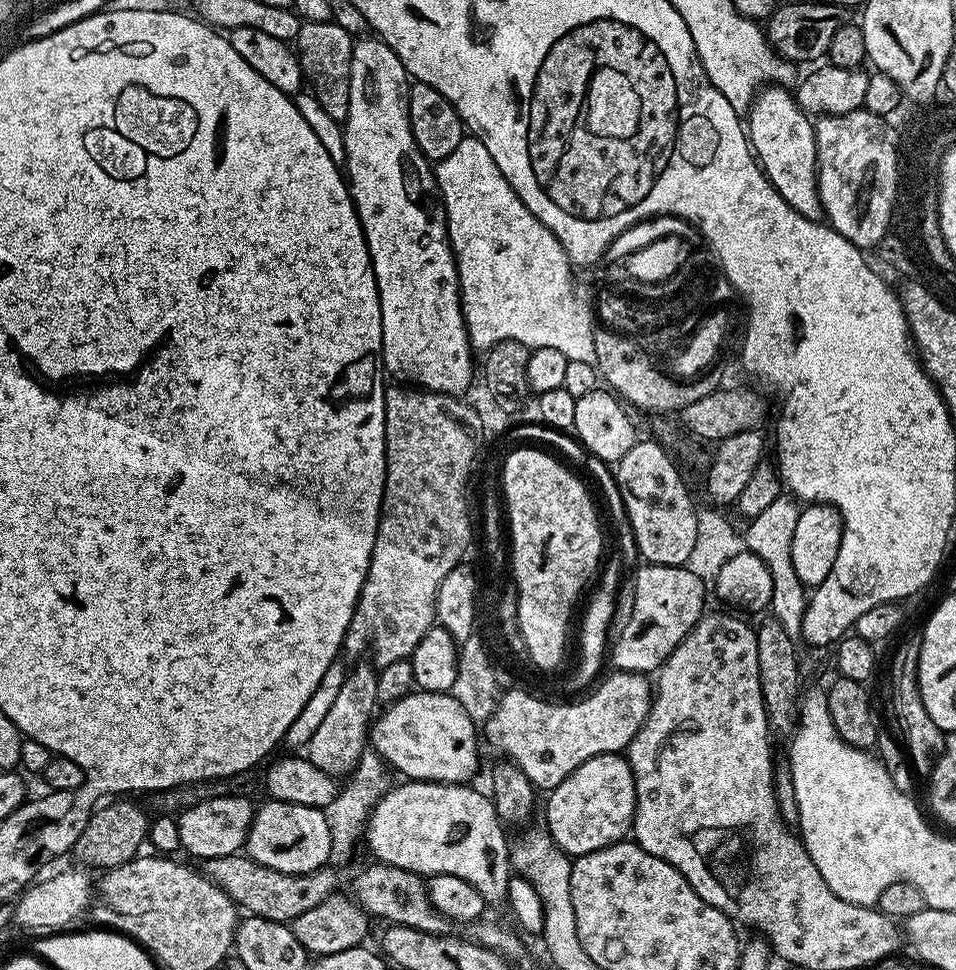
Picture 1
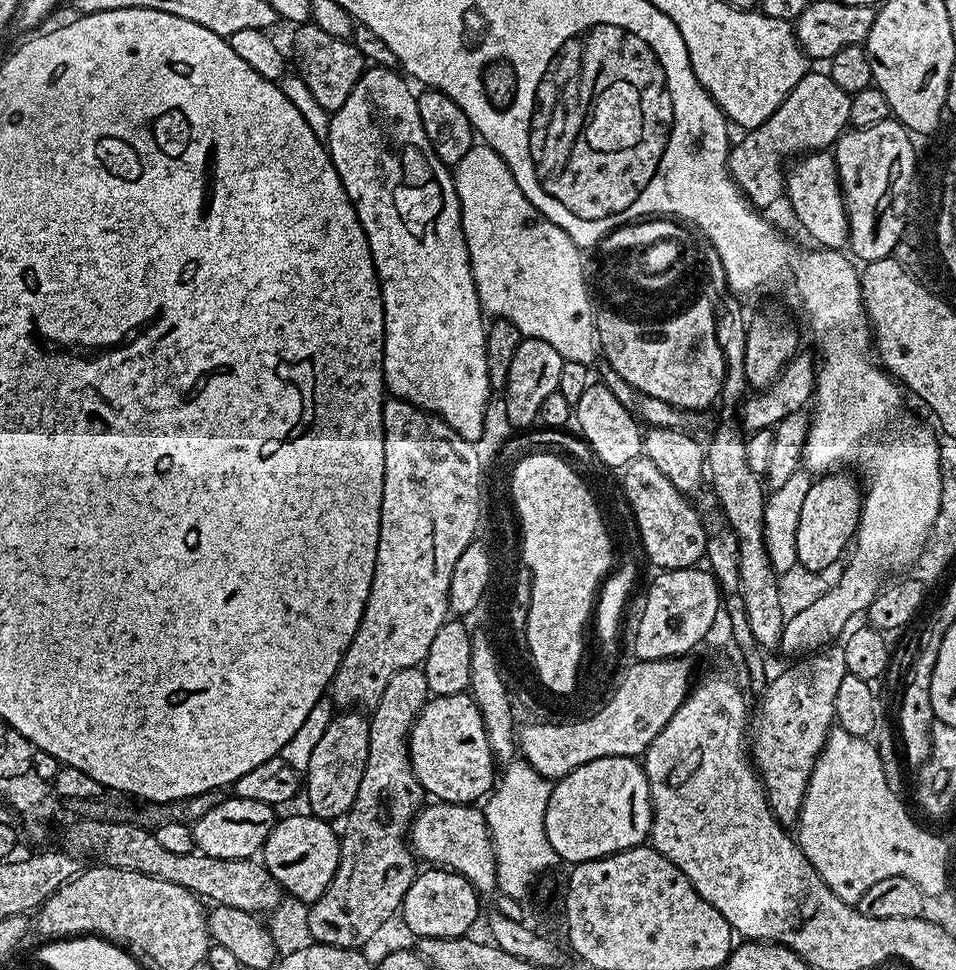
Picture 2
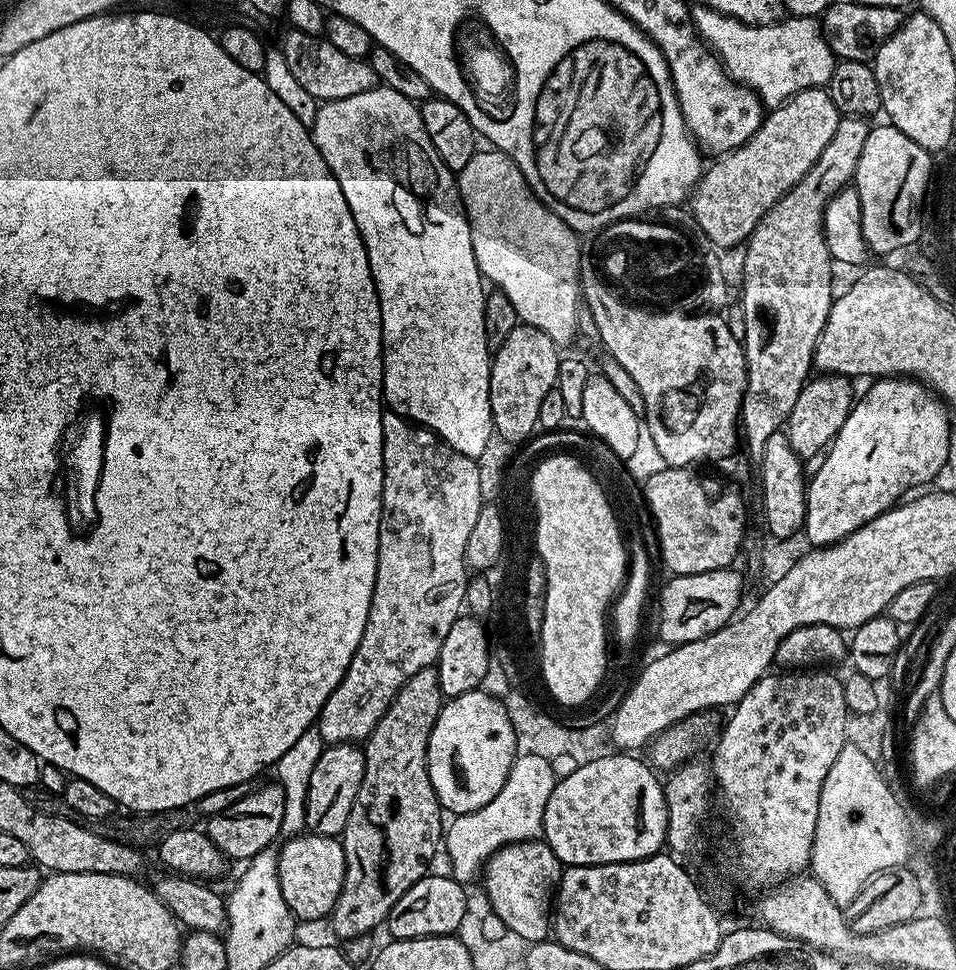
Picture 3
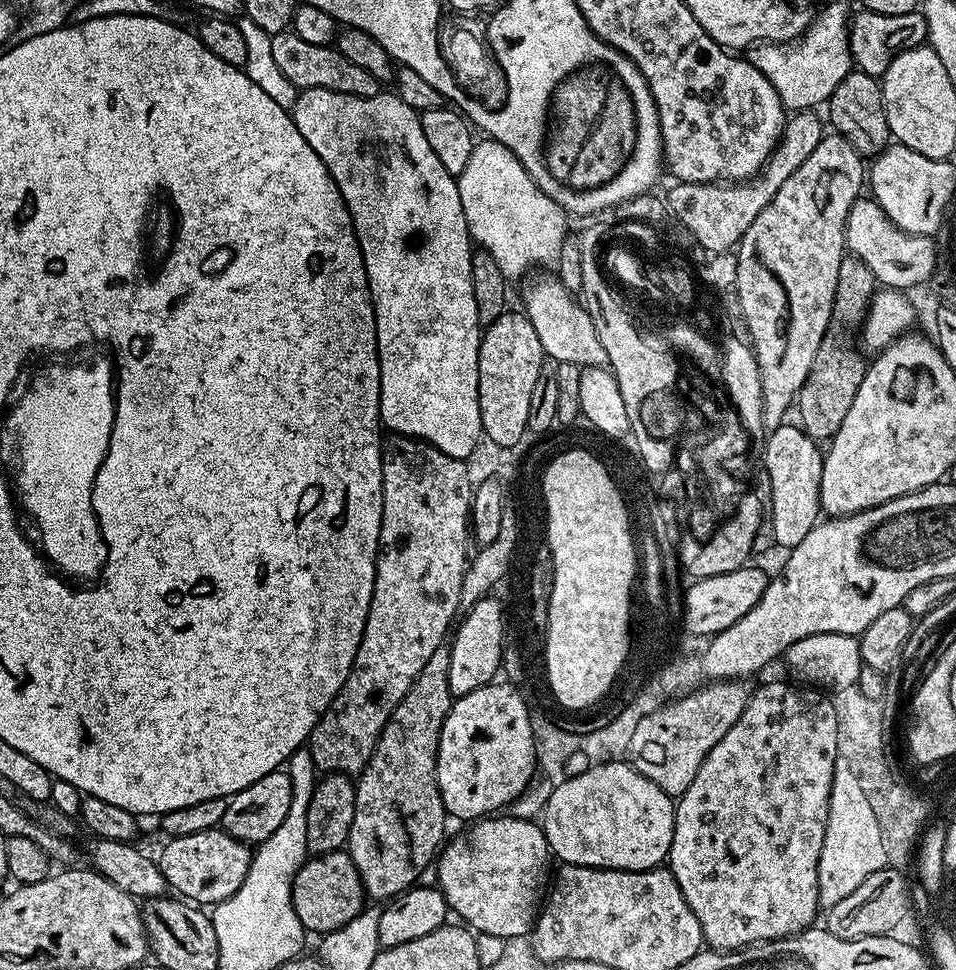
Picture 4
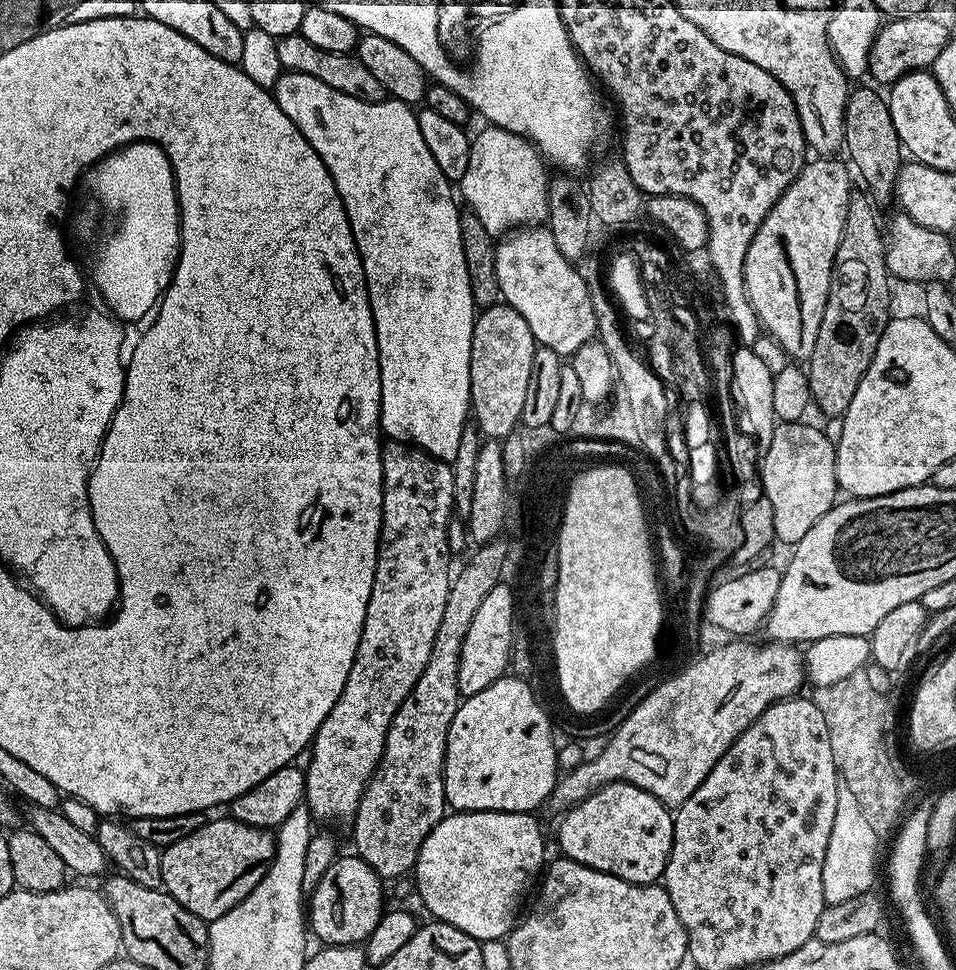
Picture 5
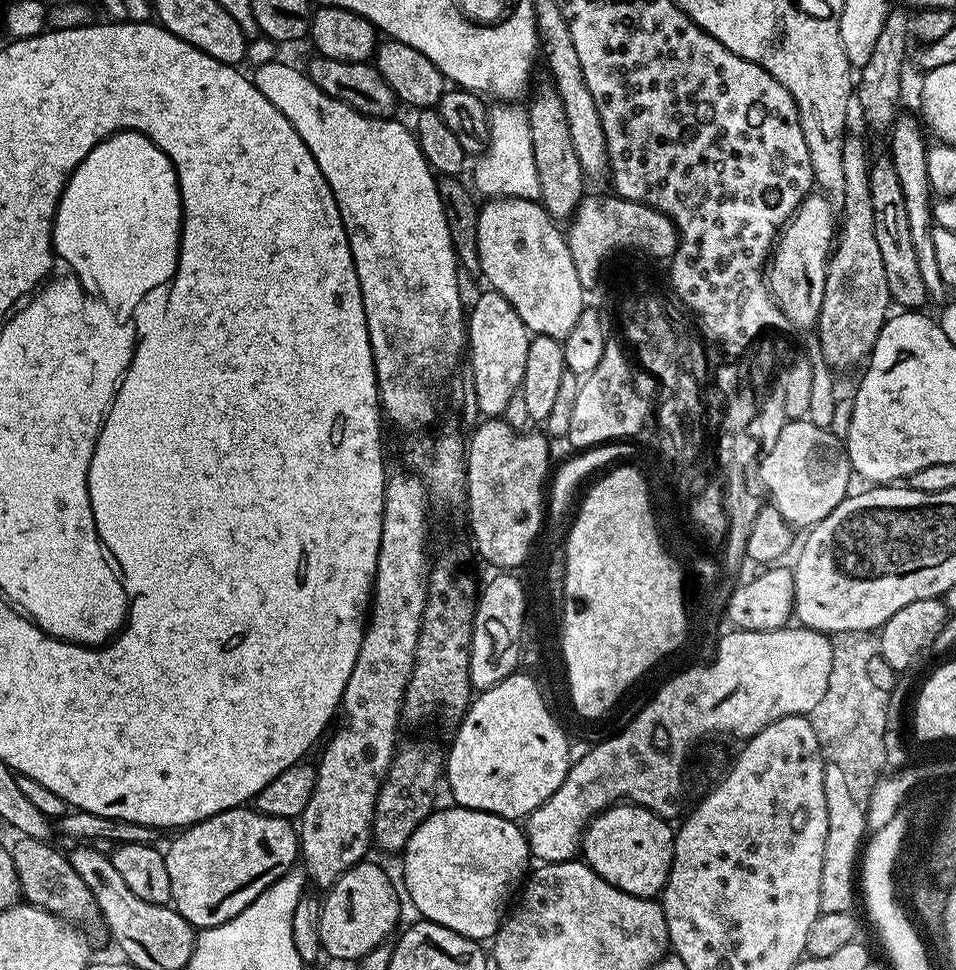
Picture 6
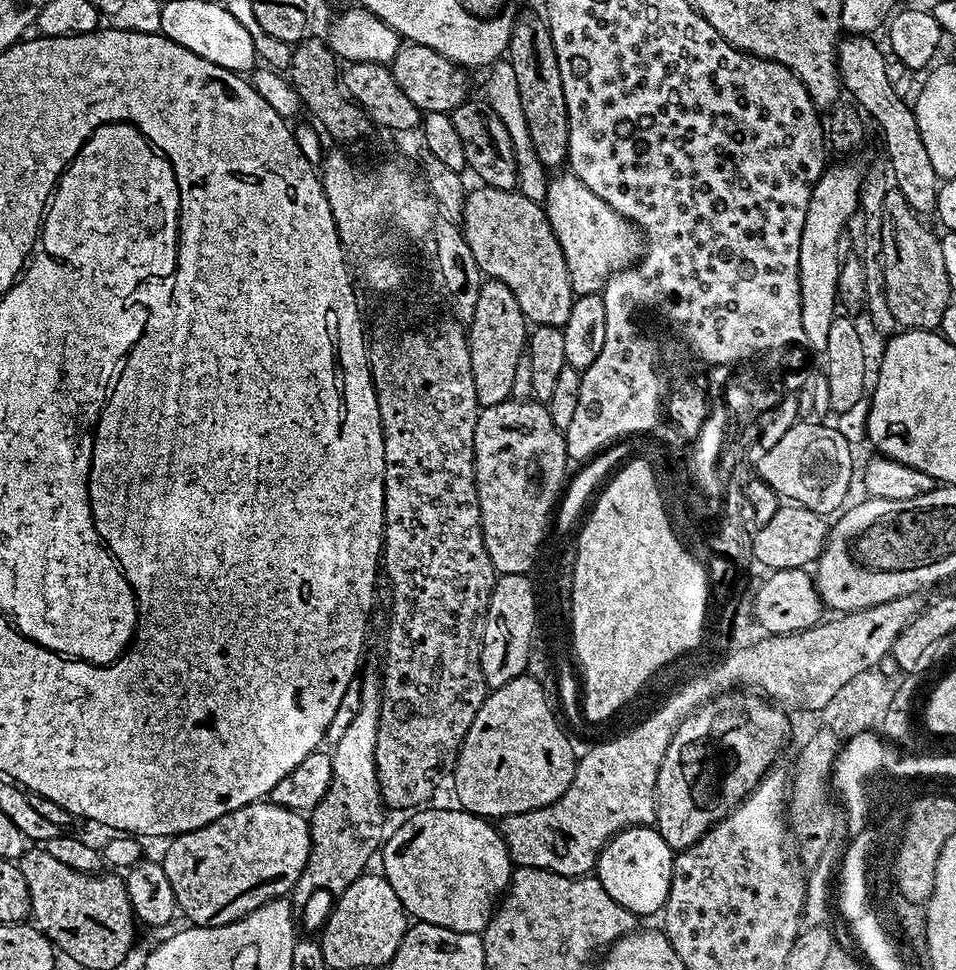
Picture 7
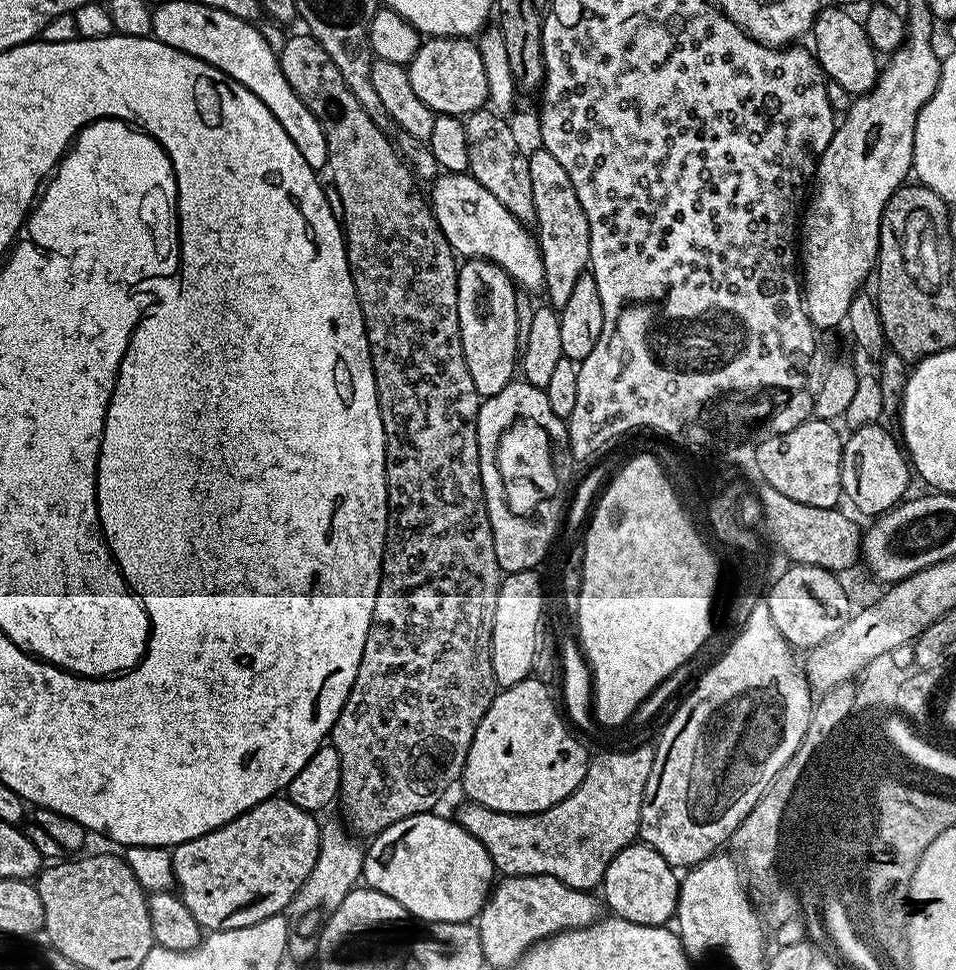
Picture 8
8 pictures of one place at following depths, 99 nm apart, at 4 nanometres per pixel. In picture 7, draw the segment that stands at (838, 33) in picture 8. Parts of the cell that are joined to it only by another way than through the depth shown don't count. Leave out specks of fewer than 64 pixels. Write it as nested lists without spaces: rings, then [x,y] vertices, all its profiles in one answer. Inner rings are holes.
[[[869,35],[843,37],[836,47],[836,64],[843,89],[854,95],[853,101],[878,122],[884,138],[884,151],[891,179],[920,216],[933,215],[936,210],[939,177],[930,163],[930,156],[923,145],[915,109],[896,92],[888,74],[886,60]]]

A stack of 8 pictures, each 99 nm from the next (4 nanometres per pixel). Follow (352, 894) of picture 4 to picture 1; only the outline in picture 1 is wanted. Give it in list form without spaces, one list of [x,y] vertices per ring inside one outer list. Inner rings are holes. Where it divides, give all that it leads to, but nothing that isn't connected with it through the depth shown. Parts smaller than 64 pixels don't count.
[[[269,799],[267,803],[255,809],[247,855],[262,866],[270,866],[270,870],[282,870],[282,874],[306,874],[325,867],[330,860],[331,836],[323,811],[281,800]]]

